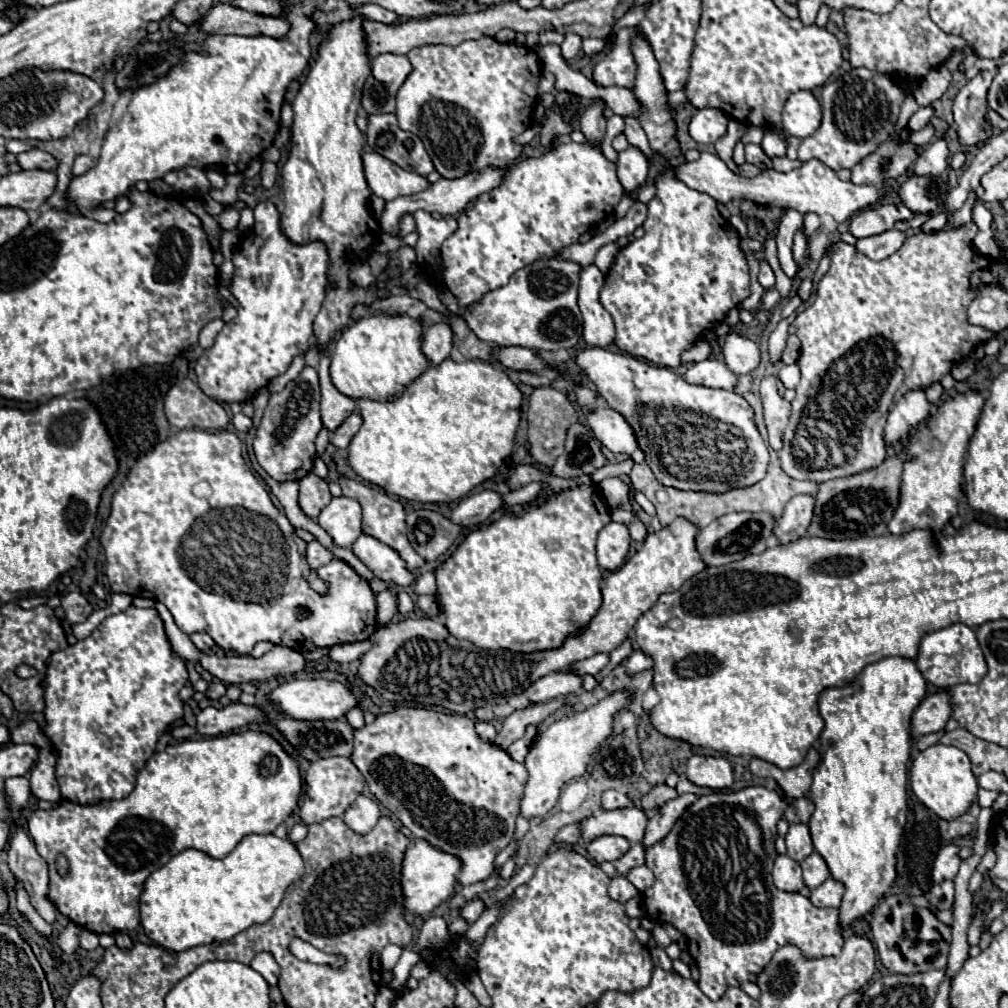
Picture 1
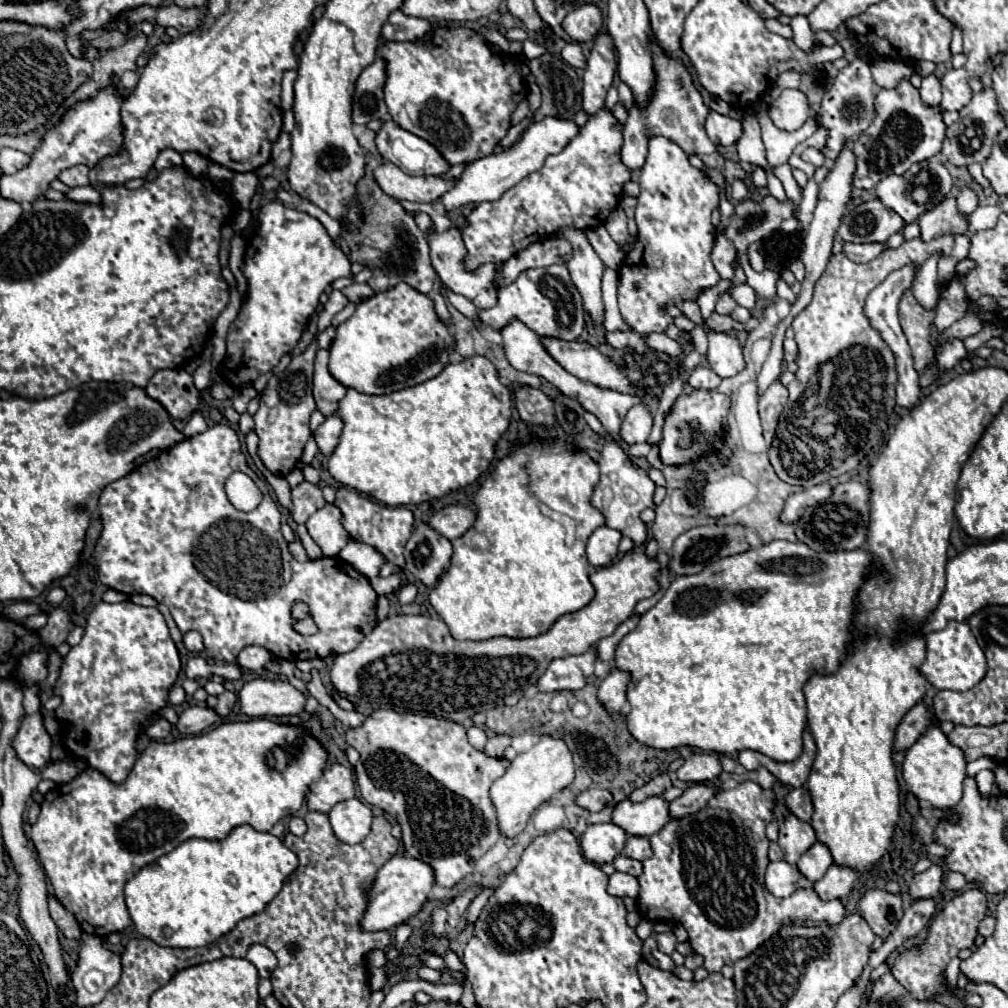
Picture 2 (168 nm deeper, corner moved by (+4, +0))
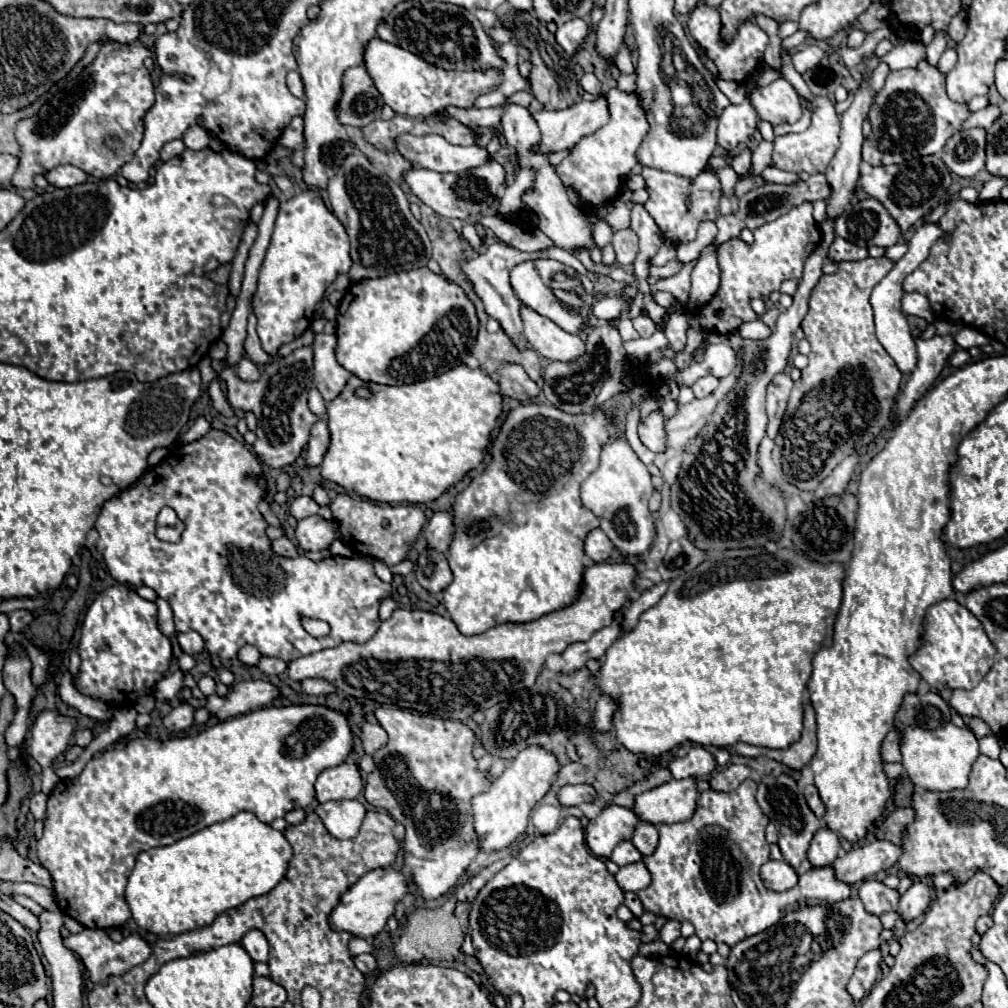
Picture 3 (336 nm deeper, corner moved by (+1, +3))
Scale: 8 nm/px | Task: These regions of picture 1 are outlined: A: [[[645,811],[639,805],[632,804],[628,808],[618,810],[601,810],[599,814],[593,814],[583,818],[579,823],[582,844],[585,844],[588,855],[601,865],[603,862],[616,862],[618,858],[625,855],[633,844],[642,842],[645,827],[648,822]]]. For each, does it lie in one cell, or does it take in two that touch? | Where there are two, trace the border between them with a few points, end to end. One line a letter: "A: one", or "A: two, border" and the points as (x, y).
A: two, border (585, 844), (601, 835), (608, 834), (622, 835), (632, 844)

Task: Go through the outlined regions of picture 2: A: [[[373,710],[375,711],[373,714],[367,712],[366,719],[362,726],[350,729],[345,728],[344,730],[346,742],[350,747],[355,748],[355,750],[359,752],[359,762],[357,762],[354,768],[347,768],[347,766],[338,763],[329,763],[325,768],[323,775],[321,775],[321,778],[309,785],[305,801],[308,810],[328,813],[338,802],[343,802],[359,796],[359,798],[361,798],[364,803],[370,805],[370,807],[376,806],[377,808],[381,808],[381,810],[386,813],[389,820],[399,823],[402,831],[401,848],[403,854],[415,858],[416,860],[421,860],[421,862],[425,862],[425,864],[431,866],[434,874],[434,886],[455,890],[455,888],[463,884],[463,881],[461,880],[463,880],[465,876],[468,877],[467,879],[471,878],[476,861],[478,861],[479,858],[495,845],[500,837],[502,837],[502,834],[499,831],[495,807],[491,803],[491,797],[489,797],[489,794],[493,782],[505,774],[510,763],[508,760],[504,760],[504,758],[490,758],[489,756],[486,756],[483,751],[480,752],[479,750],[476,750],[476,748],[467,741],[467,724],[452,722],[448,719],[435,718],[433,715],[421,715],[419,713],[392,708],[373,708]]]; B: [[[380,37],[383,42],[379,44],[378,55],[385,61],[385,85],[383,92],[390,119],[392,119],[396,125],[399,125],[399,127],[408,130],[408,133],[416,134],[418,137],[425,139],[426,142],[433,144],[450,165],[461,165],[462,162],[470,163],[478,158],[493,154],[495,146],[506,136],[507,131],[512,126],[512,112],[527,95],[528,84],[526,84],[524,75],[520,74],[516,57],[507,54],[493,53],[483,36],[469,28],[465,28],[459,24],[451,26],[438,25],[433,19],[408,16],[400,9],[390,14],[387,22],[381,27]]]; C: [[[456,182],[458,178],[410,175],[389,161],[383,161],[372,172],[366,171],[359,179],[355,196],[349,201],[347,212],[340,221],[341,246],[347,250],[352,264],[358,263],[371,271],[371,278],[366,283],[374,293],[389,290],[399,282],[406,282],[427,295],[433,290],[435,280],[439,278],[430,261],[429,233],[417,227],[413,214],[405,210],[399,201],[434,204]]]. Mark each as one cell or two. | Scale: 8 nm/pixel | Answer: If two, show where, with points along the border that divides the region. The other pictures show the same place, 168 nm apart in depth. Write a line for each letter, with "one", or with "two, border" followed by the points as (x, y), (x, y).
A: two, border (353, 768), (355, 782), (358, 795)
B: two, border (438, 25), (433, 30), (434, 43), (432, 45), (411, 41), (386, 40), (383, 42)
C: two, border (372, 172), (372, 176), (377, 184), (390, 196), (399, 200)

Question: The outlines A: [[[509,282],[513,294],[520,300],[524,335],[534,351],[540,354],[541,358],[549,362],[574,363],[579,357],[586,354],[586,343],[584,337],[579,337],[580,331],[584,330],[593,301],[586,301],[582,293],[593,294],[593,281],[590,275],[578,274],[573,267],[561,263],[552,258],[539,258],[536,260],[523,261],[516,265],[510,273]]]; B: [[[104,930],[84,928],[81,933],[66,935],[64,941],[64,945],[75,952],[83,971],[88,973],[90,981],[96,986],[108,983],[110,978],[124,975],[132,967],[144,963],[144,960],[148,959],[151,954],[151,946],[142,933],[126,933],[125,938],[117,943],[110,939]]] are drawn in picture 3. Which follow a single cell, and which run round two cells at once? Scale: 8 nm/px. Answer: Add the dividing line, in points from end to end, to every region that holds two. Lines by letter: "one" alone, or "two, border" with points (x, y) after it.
A: two, border (521, 306), (525, 305), (551, 319), (566, 331), (577, 334)
B: one

